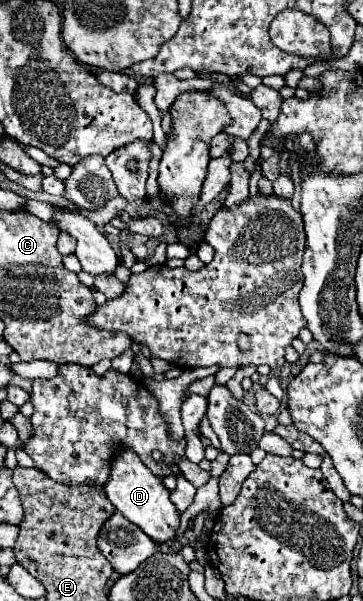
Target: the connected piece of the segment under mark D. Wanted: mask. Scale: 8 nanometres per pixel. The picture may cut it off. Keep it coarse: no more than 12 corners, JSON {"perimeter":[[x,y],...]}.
{"perimeter":[[131,451],[113,459],[107,499],[155,543],[175,539],[179,511]]}

